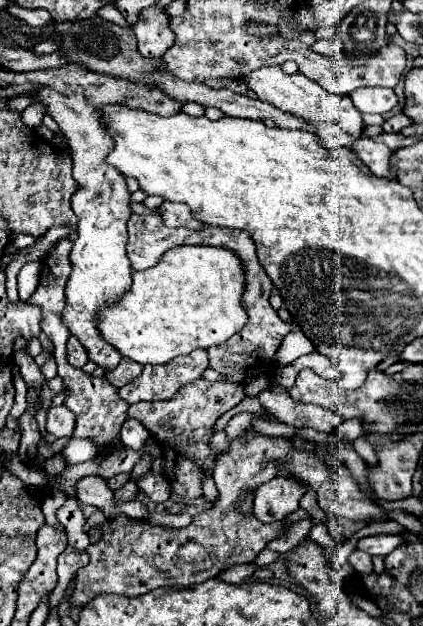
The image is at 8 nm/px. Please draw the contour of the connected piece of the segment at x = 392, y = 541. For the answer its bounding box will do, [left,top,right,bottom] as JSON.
[357,535,405,555]

